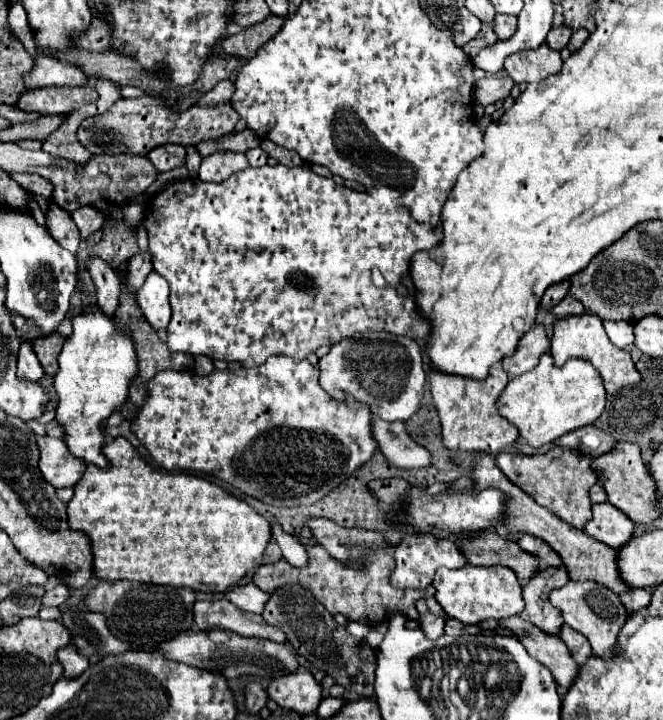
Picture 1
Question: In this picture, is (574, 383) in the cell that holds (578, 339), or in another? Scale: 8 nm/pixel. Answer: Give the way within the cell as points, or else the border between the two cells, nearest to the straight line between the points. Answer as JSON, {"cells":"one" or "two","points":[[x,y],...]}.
{"cells":"two","points":[[549,353],[554,358],[554,363],[561,368],[571,360],[583,359],[589,361],[596,368],[599,378],[603,381],[607,396]]}

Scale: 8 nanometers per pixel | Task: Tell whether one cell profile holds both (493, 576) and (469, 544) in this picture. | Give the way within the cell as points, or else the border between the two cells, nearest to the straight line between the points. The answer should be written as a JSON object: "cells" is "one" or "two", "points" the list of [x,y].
{"cells":"two","points":[[467,564],[482,567],[491,567],[494,565],[511,567],[516,572],[516,575],[518,576],[520,583],[523,584]]}

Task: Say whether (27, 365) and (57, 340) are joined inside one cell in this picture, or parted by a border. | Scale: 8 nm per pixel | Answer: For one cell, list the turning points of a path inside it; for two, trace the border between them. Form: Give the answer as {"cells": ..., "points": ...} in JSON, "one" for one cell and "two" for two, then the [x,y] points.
{"cells":"two","points":[[31,342],[34,353],[36,354],[36,357],[38,358],[38,361],[40,362],[42,369],[45,371],[45,374]]}

